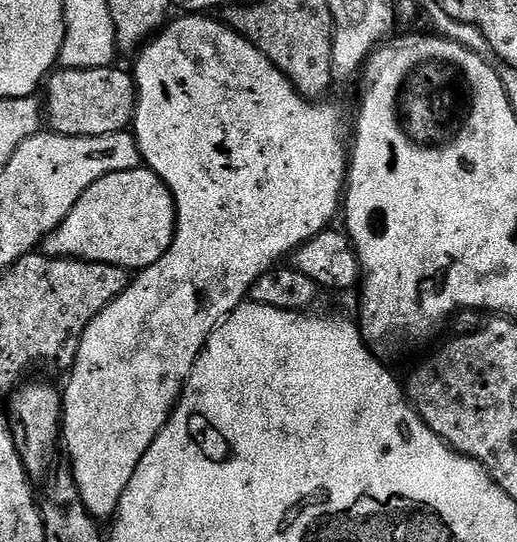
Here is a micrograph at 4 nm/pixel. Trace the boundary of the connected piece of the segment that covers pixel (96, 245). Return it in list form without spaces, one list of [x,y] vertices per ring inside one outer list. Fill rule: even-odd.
[[[143,165],[124,173],[100,177],[72,205],[72,213],[51,233],[44,244],[47,255],[67,259],[87,259],[90,263],[107,263],[127,269],[150,267],[174,240],[176,212],[172,193],[160,177]]]

